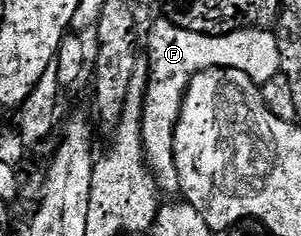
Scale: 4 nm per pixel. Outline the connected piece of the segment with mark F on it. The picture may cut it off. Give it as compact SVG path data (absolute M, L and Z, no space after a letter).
M161 18L149 32L146 100L143 104L143 155L162 193L180 193L180 174L176 168L175 130L190 78L203 70L242 70L260 86L281 72L282 51L274 33L256 28L235 28L214 35L195 33L167 18Z

